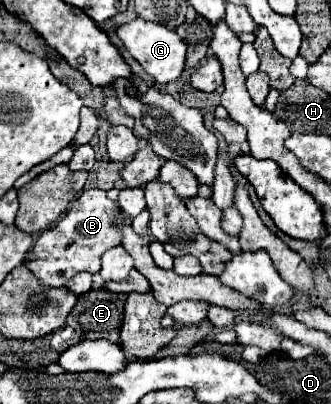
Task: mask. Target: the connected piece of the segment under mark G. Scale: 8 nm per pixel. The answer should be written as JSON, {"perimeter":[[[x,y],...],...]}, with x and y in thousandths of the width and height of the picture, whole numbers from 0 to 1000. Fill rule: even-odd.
{"perimeter":[[[411,45],[387,59],[369,59],[350,84],[363,89],[363,99],[375,104],[381,124],[399,134],[405,149],[417,149],[429,158],[429,168],[477,203],[477,208],[502,208],[502,203],[526,203],[544,178],[556,173],[556,149],[562,149],[562,109],[538,94],[538,84],[526,74],[508,74],[489,59],[471,54],[447,54],[429,45]]]}

